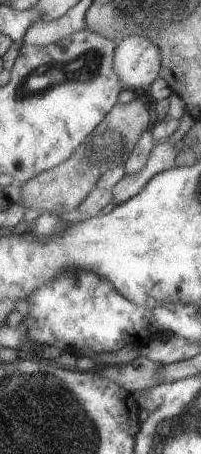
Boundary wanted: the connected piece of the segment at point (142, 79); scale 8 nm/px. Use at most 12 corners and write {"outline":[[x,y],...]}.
{"outline":[[128,36],[113,51],[123,89],[159,77],[160,54],[146,36]]}

